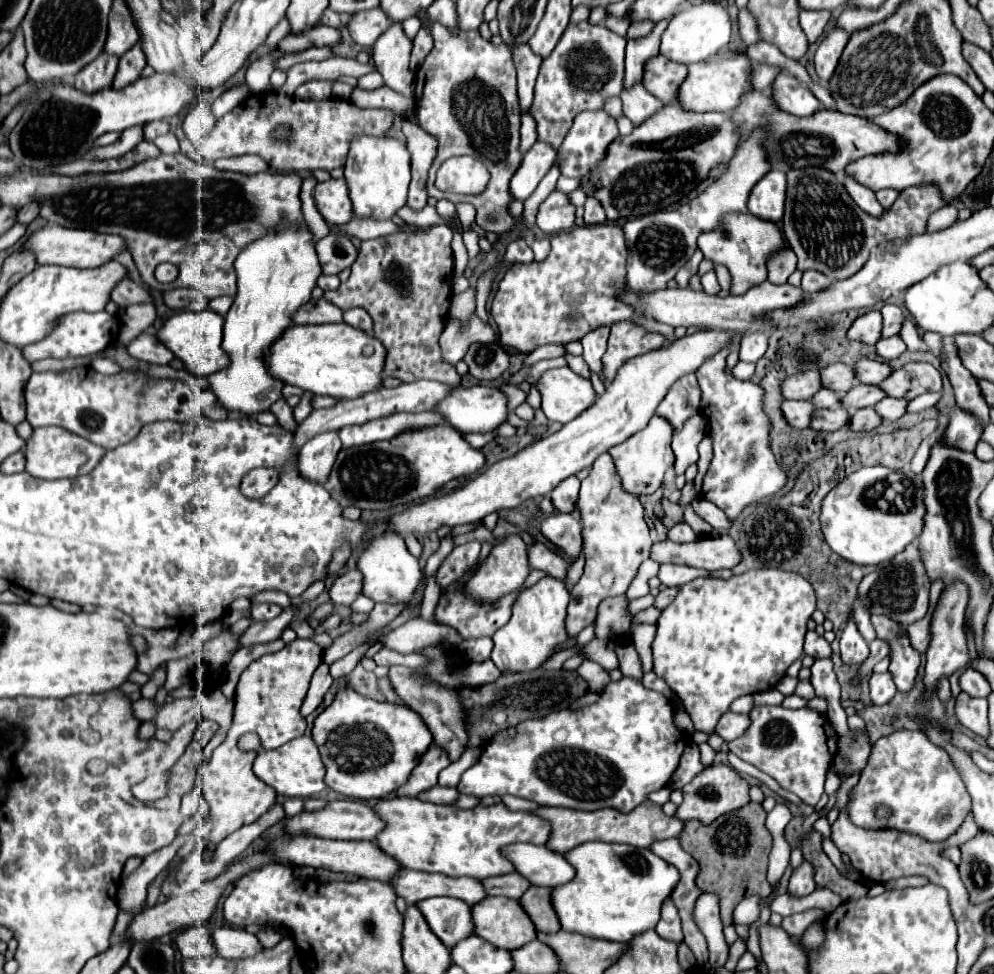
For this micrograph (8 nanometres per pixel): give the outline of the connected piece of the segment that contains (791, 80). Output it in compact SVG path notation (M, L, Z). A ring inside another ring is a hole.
M784 71L776 75L770 97L782 111L792 115L812 115L820 109L818 99L810 93L810 89L802 85L794 75Z

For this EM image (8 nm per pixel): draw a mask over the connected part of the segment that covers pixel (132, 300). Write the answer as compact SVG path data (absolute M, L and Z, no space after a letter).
M124 279L116 285L116 289L112 291L112 301L122 307L136 305L136 303L154 303L150 291L132 279Z

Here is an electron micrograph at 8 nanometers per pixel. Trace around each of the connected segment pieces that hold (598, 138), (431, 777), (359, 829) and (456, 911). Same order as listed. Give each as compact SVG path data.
M600 109L600 111L584 111L584 113L576 115L570 133L566 135L562 147L558 149L558 161L560 161L562 175L568 175L568 177L584 177L584 175L588 175L604 159L608 145L616 137L618 137L616 119L610 117L604 109Z
M430 745L430 749L418 759L418 765L414 767L410 779L396 793L400 797L418 797L438 783L438 773L448 765L448 755L440 751L440 747Z
M340 799L340 801L330 801L324 809L318 811L302 811L300 815L288 817L284 823L286 833L306 833L306 835L316 835L324 839L368 839L374 841L374 837L384 829L384 821L364 803L352 801L352 799Z
M440 897L440 899L424 899L416 903L420 913L424 915L430 931L448 947L452 949L460 939L472 935L472 917L470 905L460 899Z

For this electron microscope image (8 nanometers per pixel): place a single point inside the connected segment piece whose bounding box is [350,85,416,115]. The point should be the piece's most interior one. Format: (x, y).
(384, 97)

